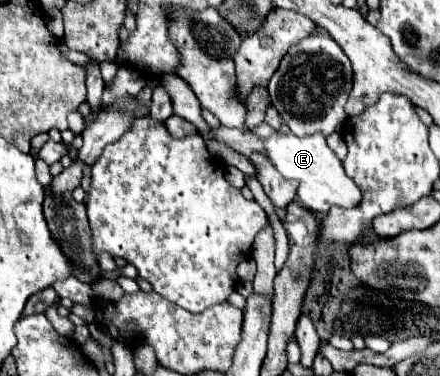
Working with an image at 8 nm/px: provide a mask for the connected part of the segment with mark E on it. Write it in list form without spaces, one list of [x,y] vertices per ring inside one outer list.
[[[276,132],[272,138],[264,140],[264,144],[266,144],[266,154],[270,162],[278,168],[278,172],[298,182],[298,198],[308,210],[316,214],[328,214],[332,206],[356,208],[358,202],[362,200],[360,188],[346,176],[342,162],[328,148],[324,136],[314,134],[314,136],[298,138],[292,132],[288,134]]]

